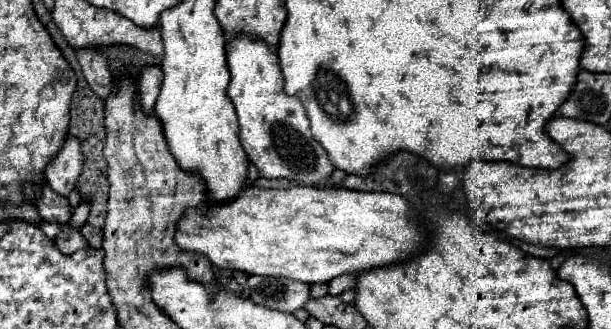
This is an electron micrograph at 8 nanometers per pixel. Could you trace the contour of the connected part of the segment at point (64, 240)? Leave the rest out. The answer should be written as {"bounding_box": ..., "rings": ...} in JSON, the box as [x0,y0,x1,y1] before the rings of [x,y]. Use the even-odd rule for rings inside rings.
{"bounding_box":[56,229,88,253],"rings":[[[64,229],[58,237],[56,237],[58,247],[62,249],[62,253],[76,253],[78,249],[88,249],[88,241],[80,235],[78,229]]]}

